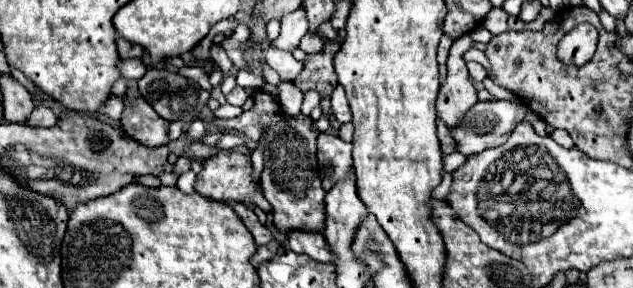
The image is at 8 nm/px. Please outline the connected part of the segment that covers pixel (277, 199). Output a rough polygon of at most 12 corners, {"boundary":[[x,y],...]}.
{"boundary":[[269,94],[219,130],[255,142],[269,126],[261,188],[279,232],[325,228],[311,120]]}

